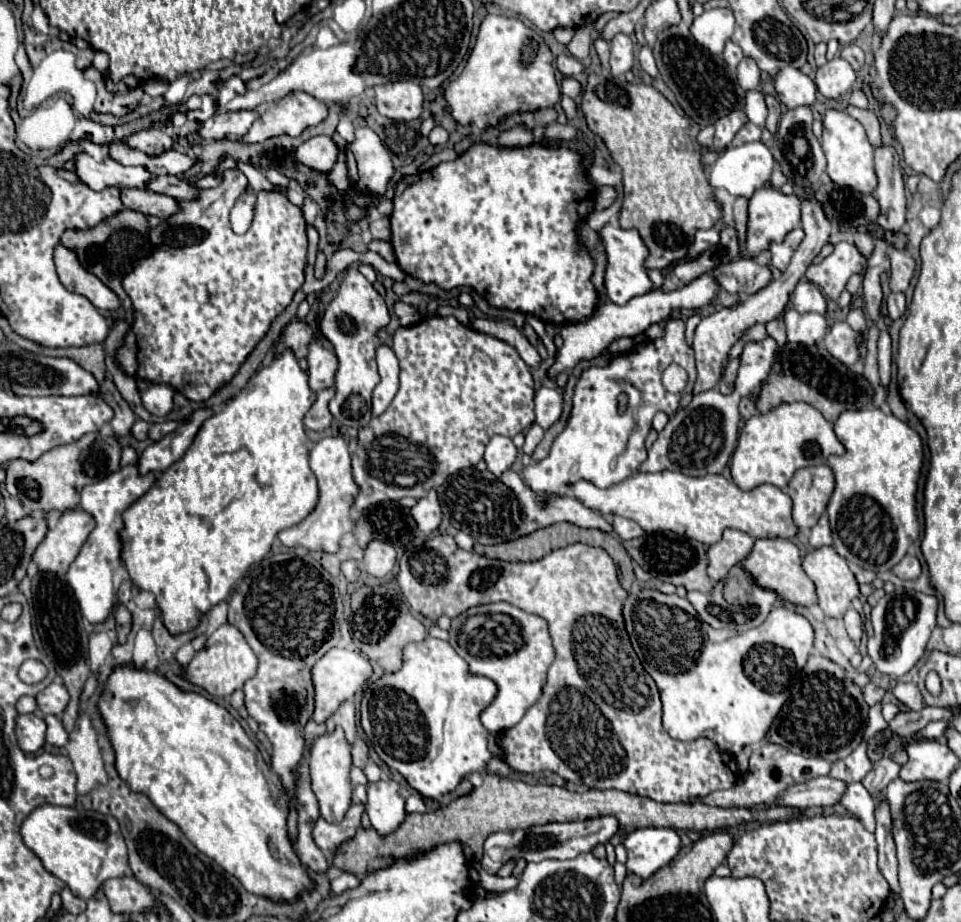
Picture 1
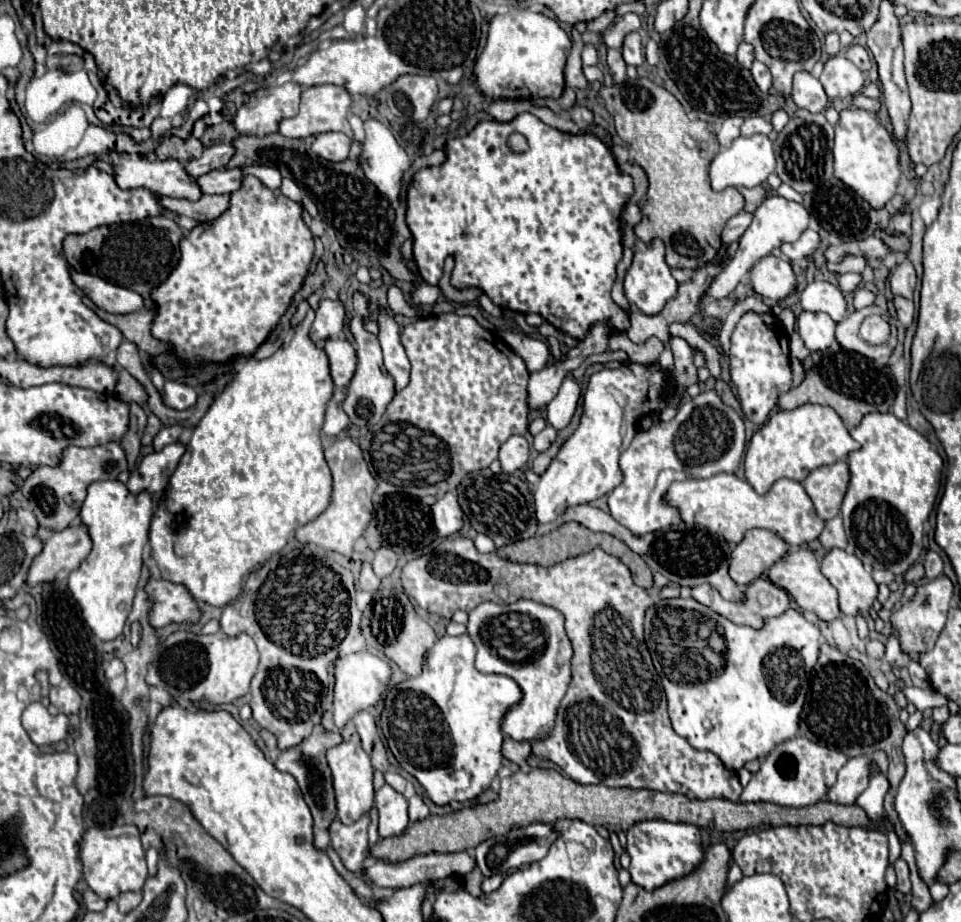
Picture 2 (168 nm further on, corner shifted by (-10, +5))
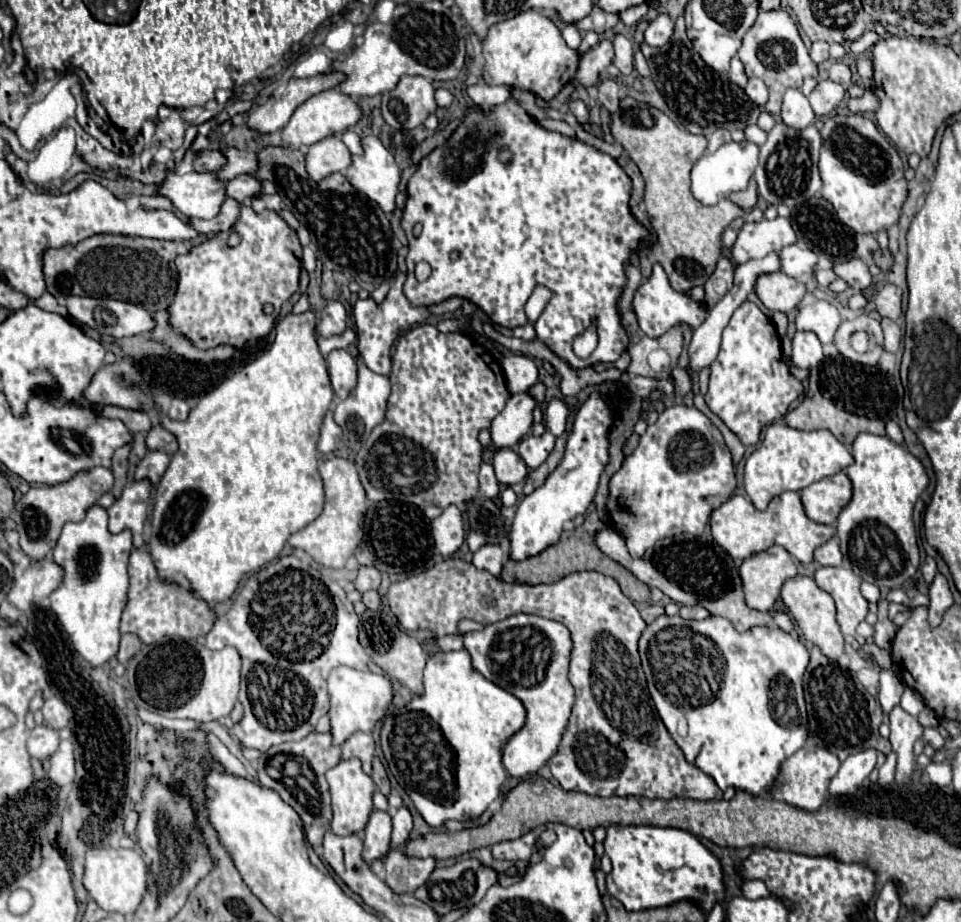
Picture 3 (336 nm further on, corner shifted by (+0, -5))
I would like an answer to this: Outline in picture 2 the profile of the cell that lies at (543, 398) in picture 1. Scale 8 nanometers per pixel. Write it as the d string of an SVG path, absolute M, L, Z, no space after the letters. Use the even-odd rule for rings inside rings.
M565 376L557 396L547 404L547 422L555 430L563 430L571 422L579 396L581 396L581 388L577 386L577 382L571 376Z

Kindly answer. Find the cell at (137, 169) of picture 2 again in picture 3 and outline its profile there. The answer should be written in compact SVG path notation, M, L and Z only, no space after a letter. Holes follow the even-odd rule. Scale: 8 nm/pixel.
M167 170L165 178L157 184L157 194L169 198L183 216L209 220L225 200L225 184L217 180L215 172L189 172L179 176Z

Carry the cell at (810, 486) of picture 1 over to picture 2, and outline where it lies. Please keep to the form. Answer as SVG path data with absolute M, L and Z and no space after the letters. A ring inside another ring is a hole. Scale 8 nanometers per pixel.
M835 462L831 466L821 466L803 480L803 488L813 500L817 514L823 520L831 520L839 514L847 486L849 486L847 462Z

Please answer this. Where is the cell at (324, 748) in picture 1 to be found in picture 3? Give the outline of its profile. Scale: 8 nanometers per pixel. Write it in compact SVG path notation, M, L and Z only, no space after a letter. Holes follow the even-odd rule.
M349 758L349 760L341 760L337 766L333 766L331 770L327 770L327 782L329 782L329 790L331 790L331 800L333 800L333 822L331 822L331 830L337 836L347 836L353 832L359 832L365 828L367 818L373 810L373 802L371 802L371 794L375 790L371 776L367 776L361 770L361 762L357 758Z

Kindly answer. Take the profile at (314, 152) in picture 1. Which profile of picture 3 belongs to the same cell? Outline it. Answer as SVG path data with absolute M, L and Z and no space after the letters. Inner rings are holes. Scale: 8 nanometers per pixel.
M337 136L325 138L309 146L307 152L307 172L313 180L321 180L333 172L345 172L349 162L351 154Z

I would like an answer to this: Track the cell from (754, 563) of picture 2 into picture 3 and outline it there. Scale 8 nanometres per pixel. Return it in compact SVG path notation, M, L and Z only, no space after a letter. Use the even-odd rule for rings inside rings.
M771 546L765 552L757 552L743 560L739 566L739 578L747 606L759 612L771 610L779 598L783 582L795 574L795 560L783 546Z

